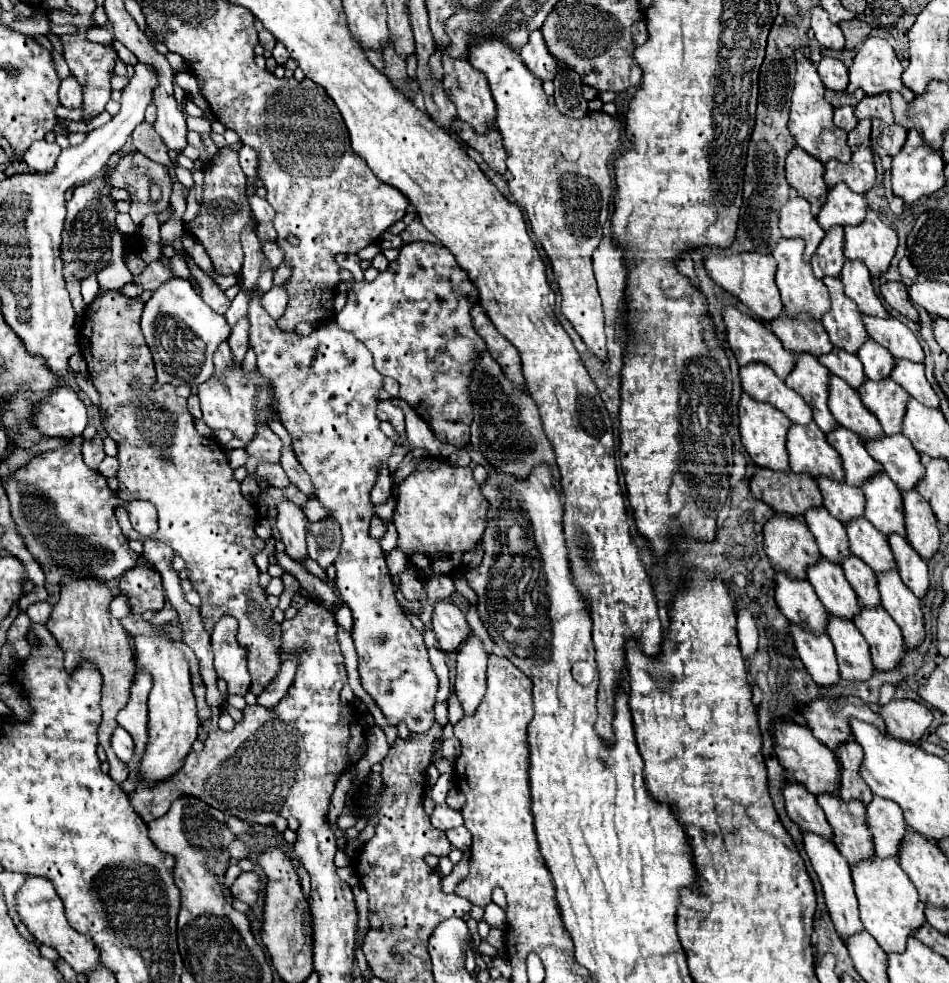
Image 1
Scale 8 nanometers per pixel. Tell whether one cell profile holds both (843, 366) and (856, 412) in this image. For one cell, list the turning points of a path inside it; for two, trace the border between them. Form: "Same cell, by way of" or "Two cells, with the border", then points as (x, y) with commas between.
Two cells, with the border (831, 375), (839, 376), (840, 378), (842, 378), (842, 380), (845, 380), (852, 388), (854, 388), (854, 390), (857, 390)

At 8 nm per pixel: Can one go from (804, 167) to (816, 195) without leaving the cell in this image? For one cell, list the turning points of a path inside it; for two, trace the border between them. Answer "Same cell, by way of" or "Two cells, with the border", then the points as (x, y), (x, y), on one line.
Same cell, by way of (812, 189)

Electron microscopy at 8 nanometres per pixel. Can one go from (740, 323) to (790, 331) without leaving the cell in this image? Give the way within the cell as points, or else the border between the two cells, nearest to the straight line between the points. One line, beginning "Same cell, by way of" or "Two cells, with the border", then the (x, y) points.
Two cells, with the border (768, 324), (771, 331), (774, 331), (774, 334), (776, 334), (776, 336), (782, 341), (784, 348), (792, 352), (792, 354), (796, 355)

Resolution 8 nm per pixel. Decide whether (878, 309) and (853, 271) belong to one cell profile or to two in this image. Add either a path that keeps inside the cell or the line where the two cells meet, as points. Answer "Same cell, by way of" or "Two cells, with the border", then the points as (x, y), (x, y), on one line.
Same cell, by way of (862, 290)

